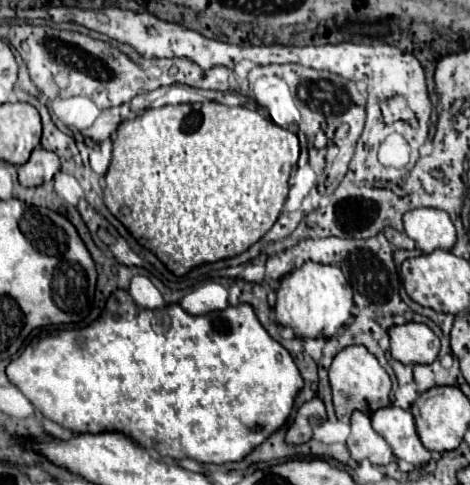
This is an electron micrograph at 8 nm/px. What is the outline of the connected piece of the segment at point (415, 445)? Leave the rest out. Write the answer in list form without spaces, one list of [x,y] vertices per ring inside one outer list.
[[[393,405],[377,409],[371,413],[371,425],[389,443],[397,459],[411,465],[425,465],[431,461],[431,453],[423,447],[409,411]]]

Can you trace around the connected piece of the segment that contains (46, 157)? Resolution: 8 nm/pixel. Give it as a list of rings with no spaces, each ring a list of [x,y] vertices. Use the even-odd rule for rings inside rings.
[[[37,147],[29,161],[19,167],[19,183],[23,187],[37,187],[45,181],[51,181],[59,171],[59,157],[53,151]]]

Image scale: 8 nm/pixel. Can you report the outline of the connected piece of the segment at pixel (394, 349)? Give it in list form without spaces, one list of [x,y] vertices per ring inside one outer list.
[[[405,323],[389,329],[391,355],[405,365],[429,365],[437,359],[439,337],[423,323]]]

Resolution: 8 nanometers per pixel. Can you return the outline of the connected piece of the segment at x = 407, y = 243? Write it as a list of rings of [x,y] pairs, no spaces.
[[[385,229],[383,233],[385,233],[385,237],[389,237],[389,243],[395,249],[415,249],[415,241],[409,239],[405,233],[399,233],[395,229]]]

